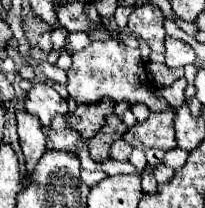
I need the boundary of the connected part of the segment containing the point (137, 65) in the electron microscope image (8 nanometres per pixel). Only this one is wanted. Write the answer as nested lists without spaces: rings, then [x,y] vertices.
[[[116,39],[92,41],[86,49],[74,53],[72,55],[72,67],[66,71],[66,75],[68,75],[66,89],[78,105],[96,103],[104,97],[108,97],[116,103],[120,103],[120,101],[126,101],[130,105],[144,103],[154,113],[164,113],[170,109],[168,101],[162,99],[156,93],[154,85],[150,83],[148,71],[144,67],[144,61],[140,55],[140,49],[130,49]]]

